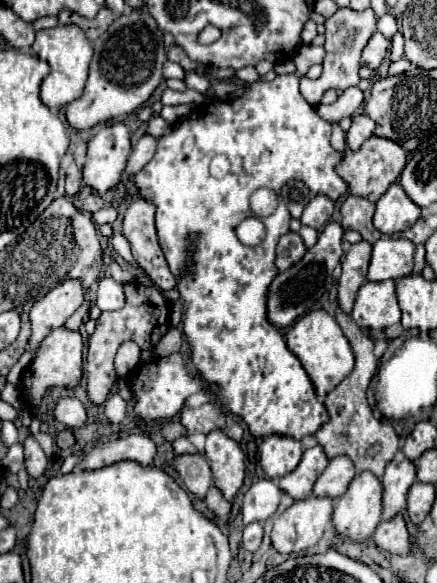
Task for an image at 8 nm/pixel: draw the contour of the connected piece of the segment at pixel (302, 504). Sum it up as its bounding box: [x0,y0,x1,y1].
[272,497,332,553]

